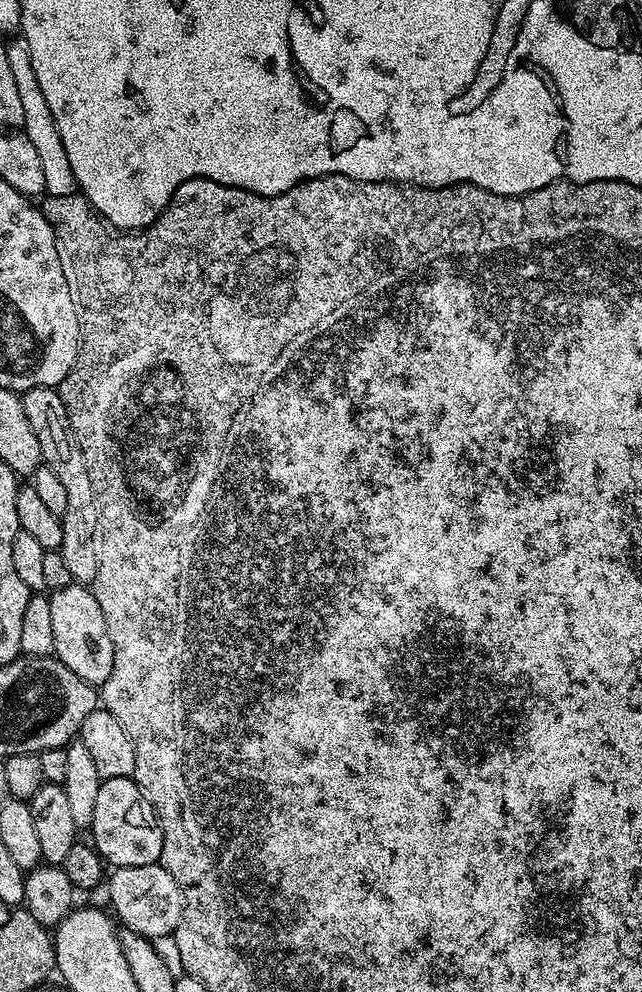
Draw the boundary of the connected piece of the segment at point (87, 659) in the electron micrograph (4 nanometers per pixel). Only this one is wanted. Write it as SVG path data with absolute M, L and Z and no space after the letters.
M75 582L68 584L51 593L49 604L56 659L70 666L70 670L86 683L104 685L114 666L114 642L110 642L110 630L106 630L106 618L102 618L102 606L98 606L98 598L91 587Z

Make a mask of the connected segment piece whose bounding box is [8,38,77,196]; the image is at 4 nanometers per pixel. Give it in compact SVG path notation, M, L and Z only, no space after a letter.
M16 38L16 41L8 44L8 57L22 102L22 118L26 118L26 134L30 134L30 142L42 162L42 171L46 178L45 193L49 196L65 196L77 191L74 170L70 170L70 158L66 158L66 146L62 146L58 126L54 126L54 114L50 114L50 106L46 106L46 97L42 95L42 86L38 86L38 78L34 78L34 66L30 62L30 54L23 39Z

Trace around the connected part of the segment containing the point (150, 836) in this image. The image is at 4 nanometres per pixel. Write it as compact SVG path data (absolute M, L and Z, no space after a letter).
M131 776L102 780L90 834L96 851L113 869L155 864L162 854L162 830L156 811Z

